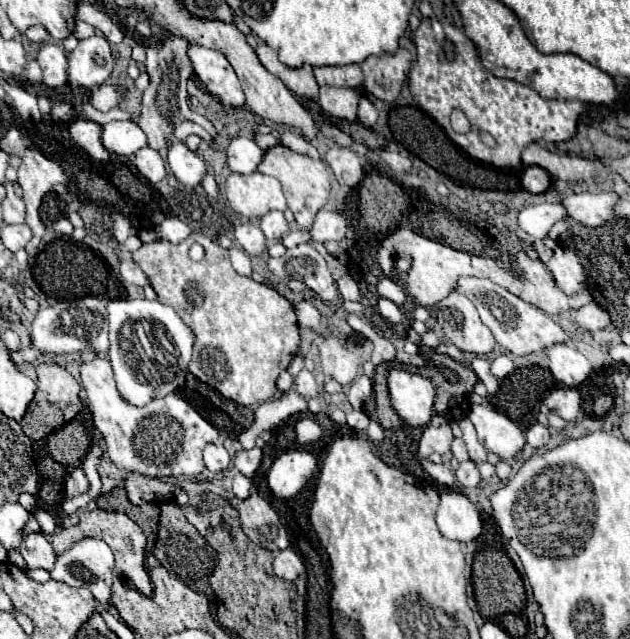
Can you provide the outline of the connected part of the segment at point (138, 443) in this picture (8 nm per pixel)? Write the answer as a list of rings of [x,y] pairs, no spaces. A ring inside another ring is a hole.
[[[107,357],[85,361],[79,371],[95,429],[103,435],[107,455],[119,469],[147,477],[197,477],[203,473],[203,449],[209,443],[217,443],[219,431],[187,401],[179,395],[167,395],[153,399],[147,407],[129,405],[115,389],[113,369]]]

